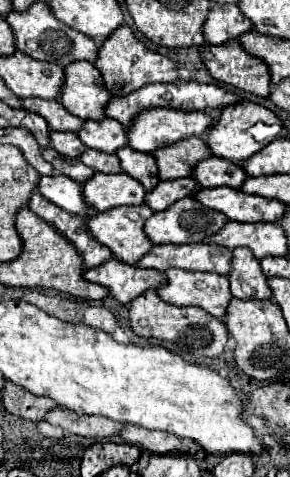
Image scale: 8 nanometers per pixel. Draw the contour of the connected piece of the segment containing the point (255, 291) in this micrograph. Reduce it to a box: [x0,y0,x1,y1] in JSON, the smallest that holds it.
[229,247,273,299]

